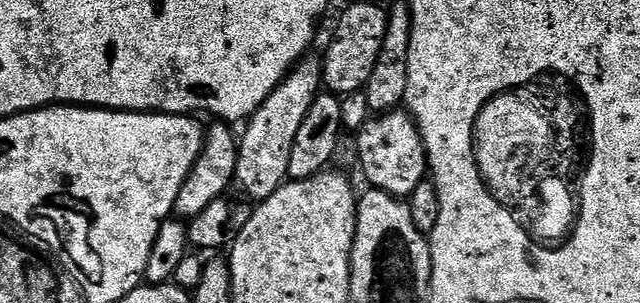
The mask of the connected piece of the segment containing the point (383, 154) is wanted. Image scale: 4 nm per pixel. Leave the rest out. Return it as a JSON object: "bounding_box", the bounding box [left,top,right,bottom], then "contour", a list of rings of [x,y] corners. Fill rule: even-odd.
{"bounding_box":[356,110,429,198],"contour":[[[394,110],[374,115],[362,125],[356,133],[359,144],[359,164],[370,189],[386,192],[398,198],[408,198],[420,183],[427,180],[429,172],[429,155],[425,153],[425,143],[421,137],[421,131],[417,129],[417,123],[405,110]]]}

